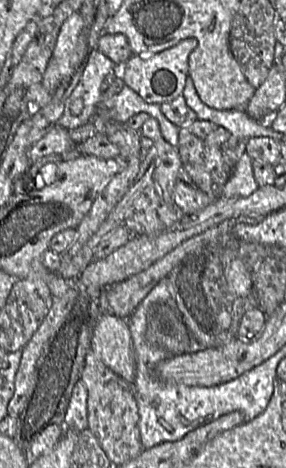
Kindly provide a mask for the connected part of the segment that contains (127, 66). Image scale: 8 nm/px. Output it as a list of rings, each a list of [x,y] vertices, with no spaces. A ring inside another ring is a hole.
[[[187,38],[167,50],[154,55],[132,55],[124,65],[119,65],[118,78],[122,78],[125,85],[134,90],[149,104],[170,102],[180,95],[185,87],[188,73],[188,59],[197,47],[195,38]]]

